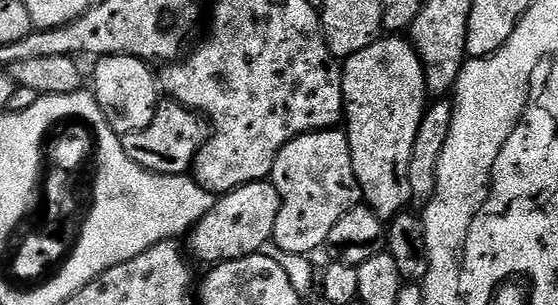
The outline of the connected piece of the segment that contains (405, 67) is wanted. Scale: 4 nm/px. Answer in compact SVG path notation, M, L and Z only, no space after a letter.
M383 35L341 65L345 132L362 200L383 222L411 204L409 163L414 139L429 104L427 70L403 35Z

